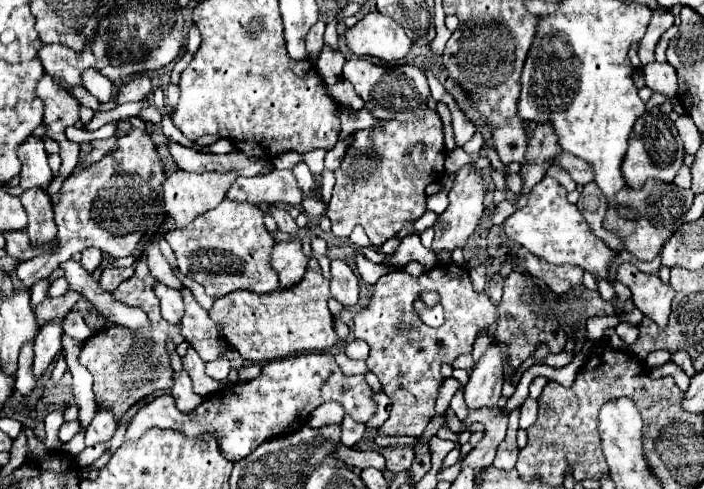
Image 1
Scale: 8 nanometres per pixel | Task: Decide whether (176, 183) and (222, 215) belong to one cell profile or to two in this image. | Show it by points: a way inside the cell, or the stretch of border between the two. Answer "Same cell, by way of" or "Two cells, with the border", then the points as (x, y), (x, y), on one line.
Two cells, with the border (177, 228), (186, 228), (189, 224), (192, 224), (199, 216), (202, 216), (205, 212), (208, 212), (210, 209), (216, 208), (227, 197)

